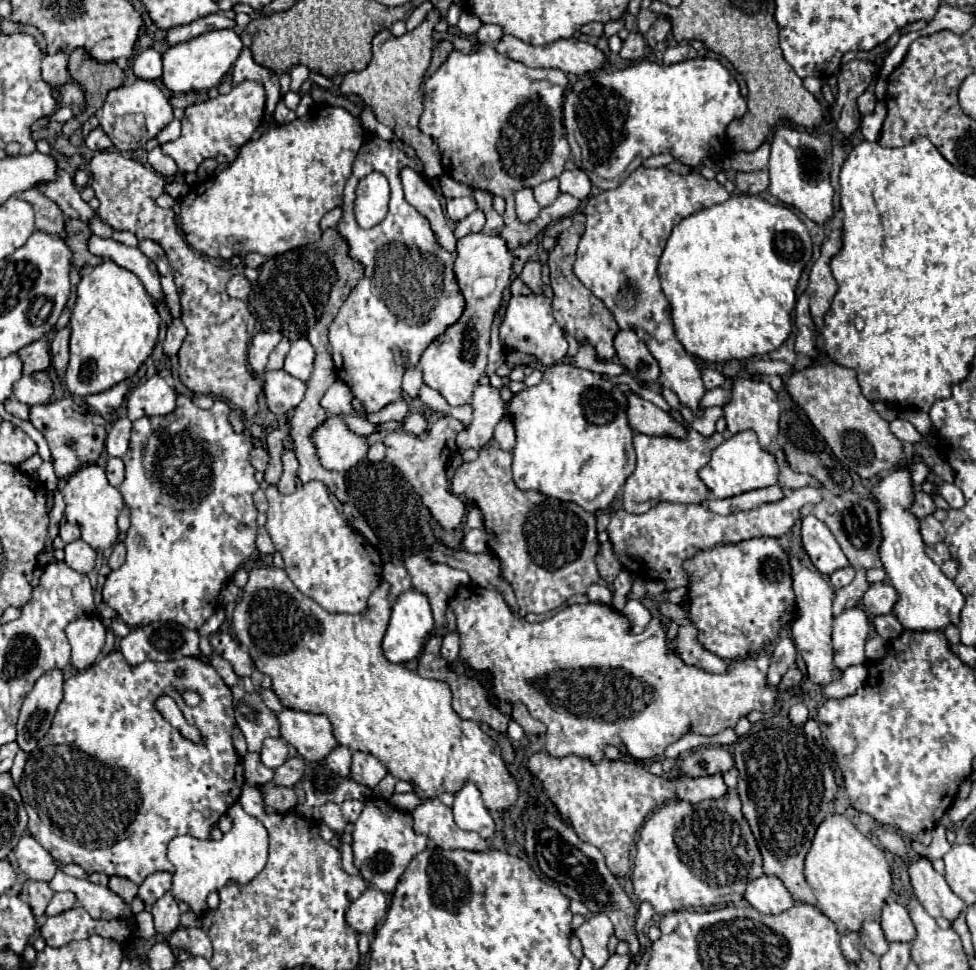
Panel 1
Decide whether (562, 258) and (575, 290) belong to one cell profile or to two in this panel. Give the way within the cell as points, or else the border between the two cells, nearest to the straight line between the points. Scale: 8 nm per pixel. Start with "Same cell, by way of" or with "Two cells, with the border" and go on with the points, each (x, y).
Same cell, by way of (574, 282)

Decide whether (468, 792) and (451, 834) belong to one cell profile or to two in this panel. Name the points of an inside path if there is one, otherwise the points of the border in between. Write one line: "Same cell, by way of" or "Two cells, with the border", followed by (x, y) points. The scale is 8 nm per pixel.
Two cells, with the border (451, 806), (453, 812), (453, 819), (458, 828), (470, 832), (477, 832), (480, 836), (482, 836), (482, 838), (485, 838), (488, 841)

